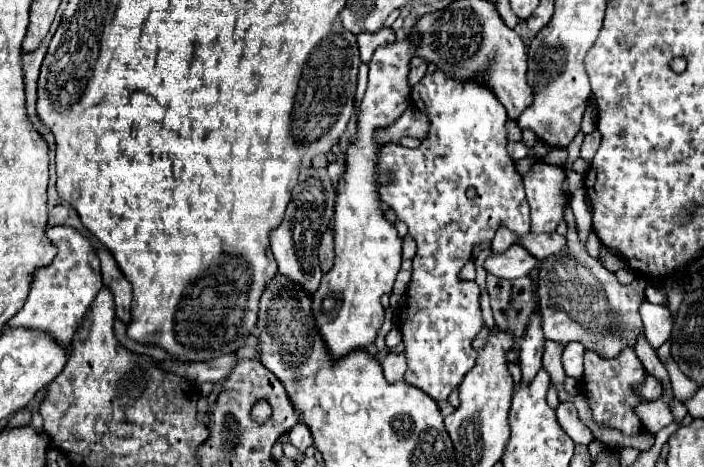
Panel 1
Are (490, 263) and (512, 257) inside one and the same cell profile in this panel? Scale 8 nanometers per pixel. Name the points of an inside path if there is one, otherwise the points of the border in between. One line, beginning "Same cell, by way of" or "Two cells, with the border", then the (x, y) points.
Same cell, by way of (502, 261)

